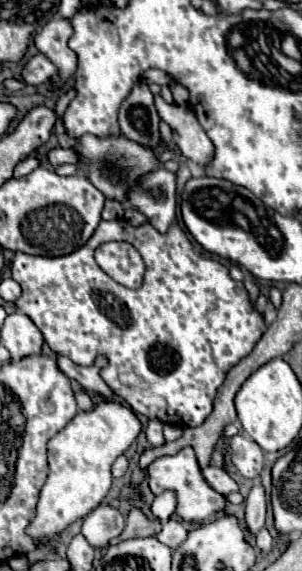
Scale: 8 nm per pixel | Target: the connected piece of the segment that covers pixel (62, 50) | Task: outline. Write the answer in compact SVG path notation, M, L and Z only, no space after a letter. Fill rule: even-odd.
M56 17L50 23L46 23L42 31L34 37L34 43L40 49L40 53L44 53L58 67L60 81L68 79L78 63L78 57L74 57L74 51L68 47L72 35L74 29L70 29L70 19Z

